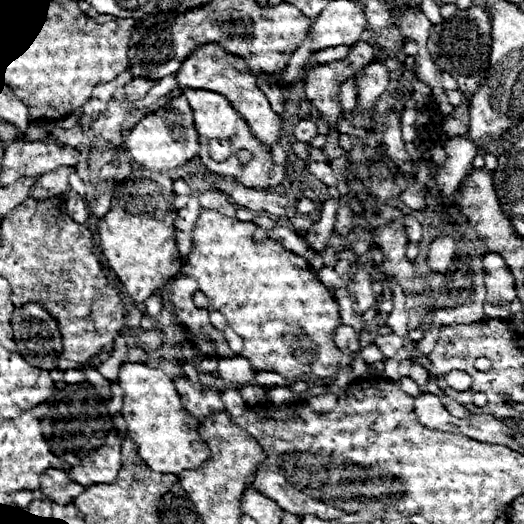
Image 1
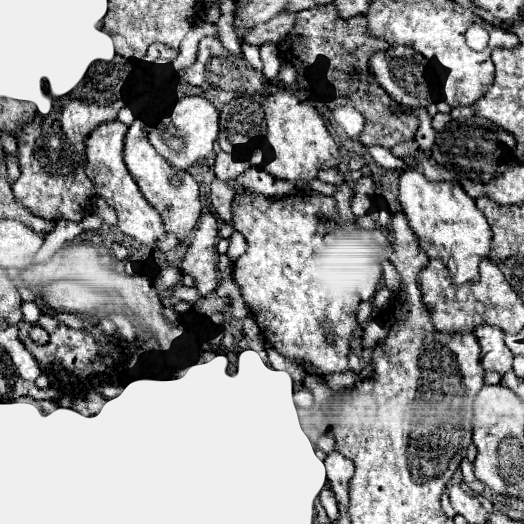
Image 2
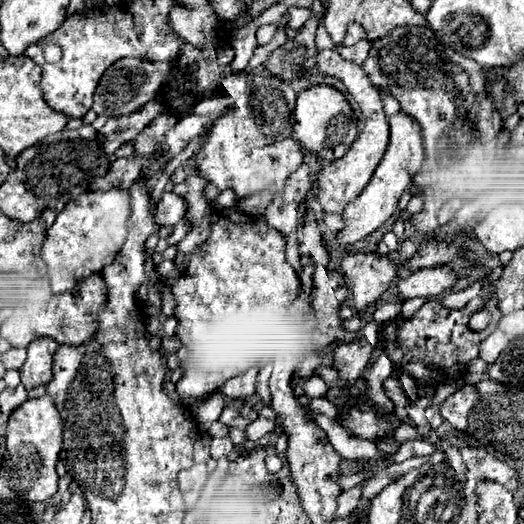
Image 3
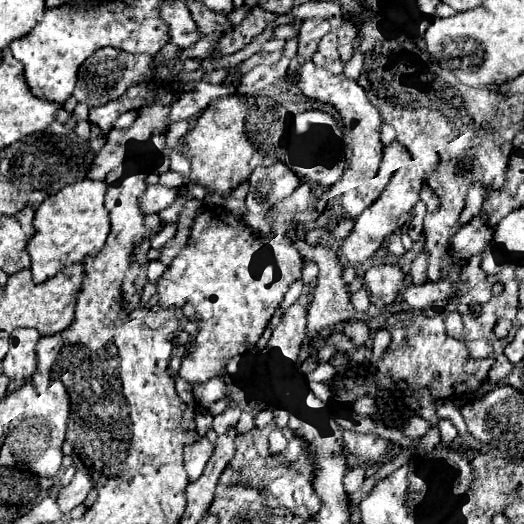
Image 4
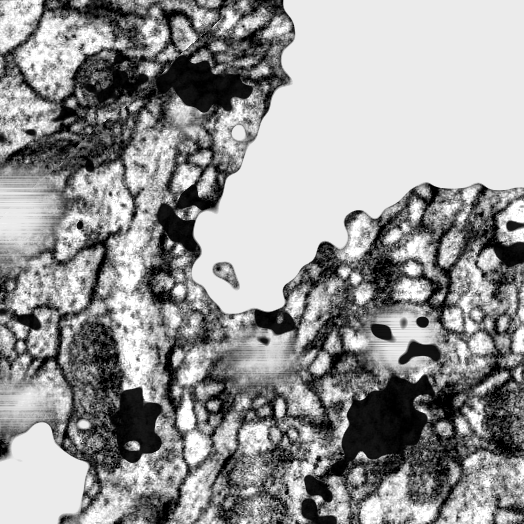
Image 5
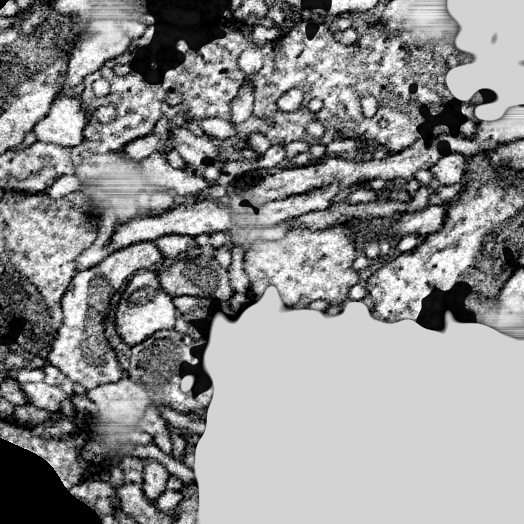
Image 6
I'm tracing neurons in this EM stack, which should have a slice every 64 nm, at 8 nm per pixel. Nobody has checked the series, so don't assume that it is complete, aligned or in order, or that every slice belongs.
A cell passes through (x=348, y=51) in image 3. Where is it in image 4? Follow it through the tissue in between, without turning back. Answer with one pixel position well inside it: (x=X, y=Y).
(x=353, y=69)

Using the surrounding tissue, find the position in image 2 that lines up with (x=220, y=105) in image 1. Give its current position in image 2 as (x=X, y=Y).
(x=130, y=166)

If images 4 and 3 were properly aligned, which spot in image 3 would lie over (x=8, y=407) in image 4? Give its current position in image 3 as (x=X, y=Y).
(x=26, y=415)

